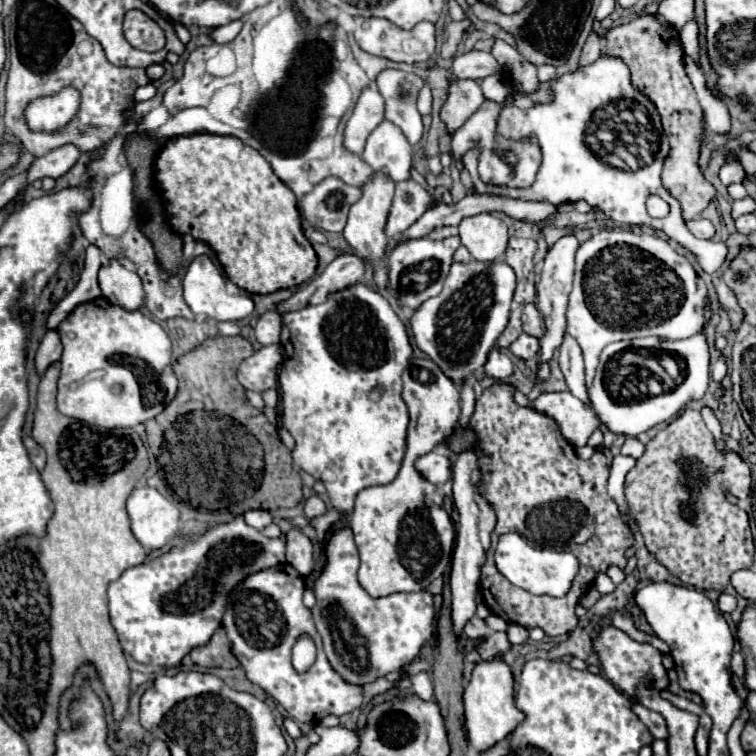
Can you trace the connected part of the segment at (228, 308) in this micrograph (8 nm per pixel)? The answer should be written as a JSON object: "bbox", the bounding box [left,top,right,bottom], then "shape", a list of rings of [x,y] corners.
{"bbox":[182,254,254,322],"shape":[[[202,254],[202,256],[196,256],[188,270],[186,270],[186,276],[182,280],[182,286],[184,286],[184,300],[186,304],[190,306],[190,310],[194,314],[202,314],[202,316],[208,316],[212,318],[214,322],[222,322],[222,320],[242,320],[246,318],[248,314],[252,314],[254,310],[254,302],[252,298],[246,294],[245,291],[238,288],[232,281],[230,281],[220,268],[210,260],[210,256]]]}

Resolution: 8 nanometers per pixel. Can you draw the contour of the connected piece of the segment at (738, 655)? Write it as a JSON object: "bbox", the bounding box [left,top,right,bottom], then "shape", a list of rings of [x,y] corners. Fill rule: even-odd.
{"bbox":[730,648,744,678],"shape":[[[734,648],[734,652],[732,652],[730,668],[732,668],[732,672],[734,672],[738,678],[744,676],[744,656],[742,656],[742,652],[740,652],[738,648]]]}

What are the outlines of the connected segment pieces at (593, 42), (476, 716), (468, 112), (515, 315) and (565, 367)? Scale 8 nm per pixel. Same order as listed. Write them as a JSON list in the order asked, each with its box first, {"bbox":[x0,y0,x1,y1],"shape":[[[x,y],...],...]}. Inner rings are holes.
[{"bbox":[580,32,602,66],"shape":[[[590,32],[584,48],[582,48],[582,56],[580,56],[580,66],[586,66],[588,62],[594,62],[600,54],[602,54],[602,38],[596,32]]]},{"bbox":[464,656,524,752],"shape":[[[502,656],[482,660],[474,666],[472,678],[464,688],[464,710],[466,710],[468,740],[478,752],[506,738],[524,720],[524,714],[514,706],[512,692],[514,692],[512,668],[502,660]]]},{"bbox":[440,80,484,134],"shape":[[[452,80],[448,88],[448,98],[442,106],[440,118],[444,120],[450,134],[458,130],[484,102],[484,94],[474,80]]]},{"bbox":[498,304,522,348],"shape":[[[518,304],[518,306],[512,308],[512,312],[510,312],[510,322],[508,322],[506,330],[500,334],[500,338],[498,338],[498,346],[508,348],[508,346],[520,336],[520,332],[522,332],[520,314],[522,314],[522,304]]]},{"bbox":[560,336,590,406],"shape":[[[566,336],[560,346],[560,370],[566,378],[568,390],[586,406],[590,406],[588,388],[584,382],[584,362],[580,358],[580,346],[572,336]]]}]

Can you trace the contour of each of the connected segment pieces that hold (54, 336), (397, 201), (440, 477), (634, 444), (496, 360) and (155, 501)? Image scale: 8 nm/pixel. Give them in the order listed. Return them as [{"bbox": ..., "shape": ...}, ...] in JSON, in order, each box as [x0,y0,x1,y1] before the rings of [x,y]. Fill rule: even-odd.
[{"bbox":[36,328,62,374],"shape":[[[54,328],[54,330],[48,330],[46,336],[44,336],[44,340],[40,342],[40,348],[38,348],[38,352],[36,352],[36,370],[38,370],[40,374],[44,374],[44,370],[46,370],[52,362],[60,360],[60,356],[62,356],[60,332]]]},{"bbox":[386,178,434,238],"shape":[[[412,178],[404,182],[396,182],[394,188],[396,188],[394,202],[392,202],[392,210],[386,224],[386,234],[390,238],[410,228],[434,202],[432,194]]]},{"bbox":[414,452,450,484],"shape":[[[428,452],[428,454],[420,456],[414,462],[414,468],[418,470],[418,474],[422,478],[426,478],[432,484],[444,484],[450,476],[450,460],[436,452]]]},{"bbox":[622,438,644,458],"shape":[[[626,438],[624,446],[622,446],[622,454],[632,456],[632,458],[640,458],[644,454],[644,444],[638,438]]]},{"bbox":[484,348,514,380],"shape":[[[494,348],[490,352],[490,356],[488,356],[488,362],[486,362],[484,370],[486,370],[488,376],[492,376],[496,380],[508,380],[512,376],[512,372],[514,372],[514,364],[512,364],[508,354]]]},{"bbox":[128,486,180,550],"shape":[[[150,486],[134,488],[128,498],[128,514],[132,534],[148,550],[166,546],[180,526],[178,508]]]}]

